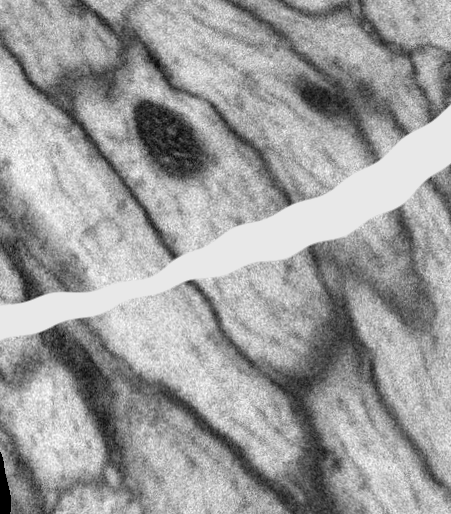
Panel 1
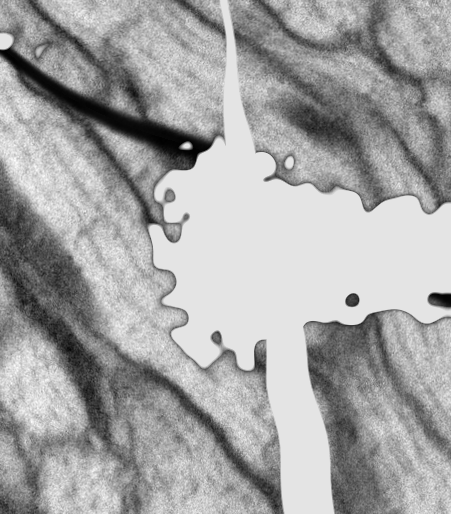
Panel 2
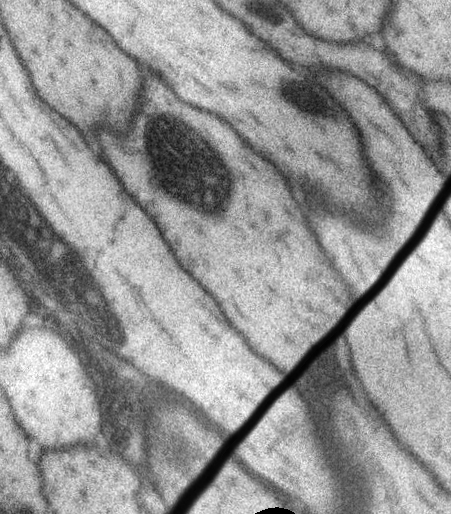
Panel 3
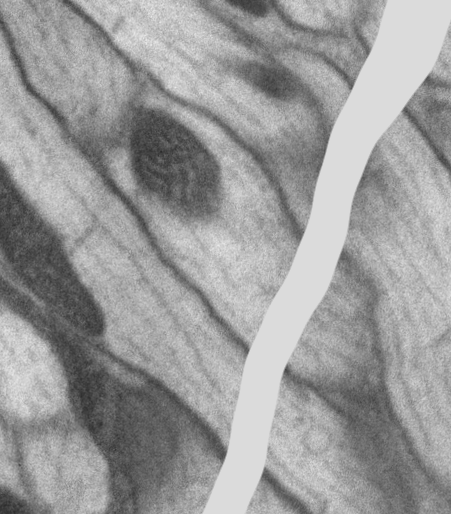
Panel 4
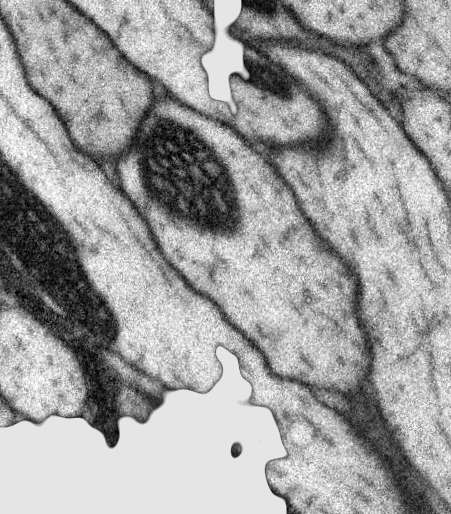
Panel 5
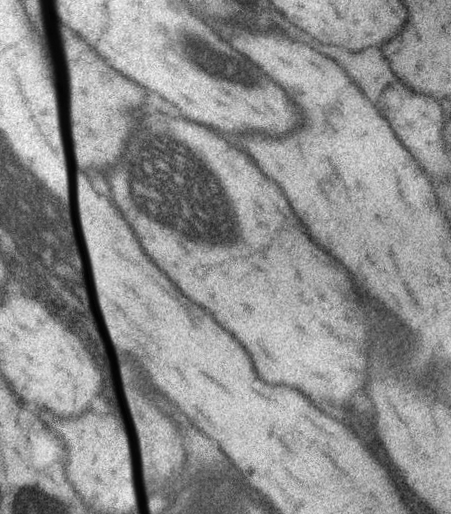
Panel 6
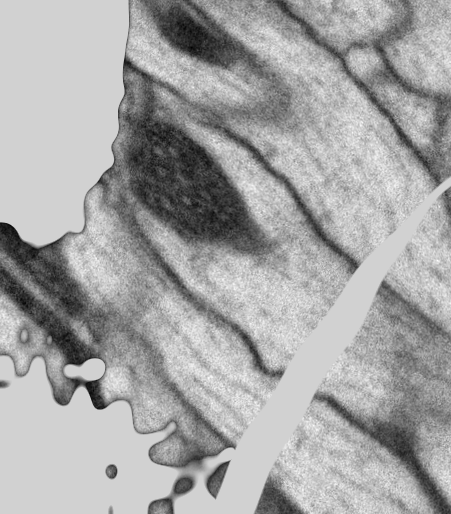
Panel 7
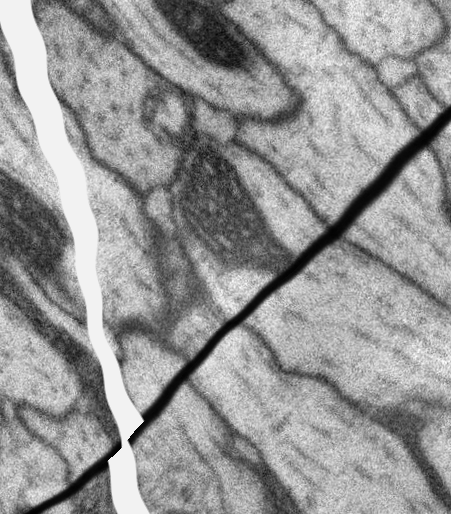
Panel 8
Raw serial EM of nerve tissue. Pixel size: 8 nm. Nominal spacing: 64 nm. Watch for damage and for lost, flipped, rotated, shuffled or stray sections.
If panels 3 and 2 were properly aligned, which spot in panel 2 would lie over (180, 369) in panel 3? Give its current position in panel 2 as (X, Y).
(164, 358)

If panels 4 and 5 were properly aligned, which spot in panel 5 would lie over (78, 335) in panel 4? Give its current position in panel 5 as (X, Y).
(96, 342)

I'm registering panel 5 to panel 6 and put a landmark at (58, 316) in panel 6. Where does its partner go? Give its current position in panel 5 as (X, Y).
(42, 319)

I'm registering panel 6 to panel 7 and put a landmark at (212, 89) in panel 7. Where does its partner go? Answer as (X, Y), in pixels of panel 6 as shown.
(216, 103)

